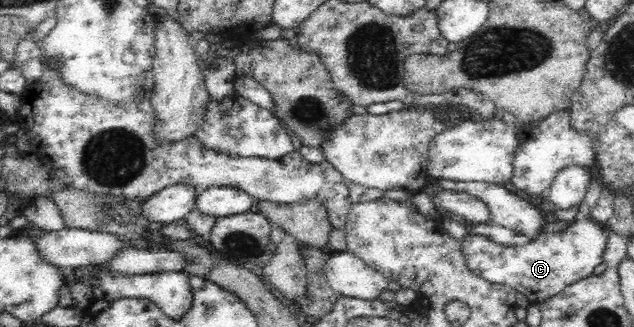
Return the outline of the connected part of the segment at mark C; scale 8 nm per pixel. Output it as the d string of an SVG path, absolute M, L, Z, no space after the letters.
M592 167L589 168L591 186L578 206L579 214L566 229L540 234L523 246L503 246L503 243L499 244L489 236L467 233L460 243L465 264L470 271L492 284L511 286L516 291L523 292L531 304L555 296L566 286L593 275L595 268L603 262L609 236L603 223L589 217L599 200L601 188L600 182L593 175Z

